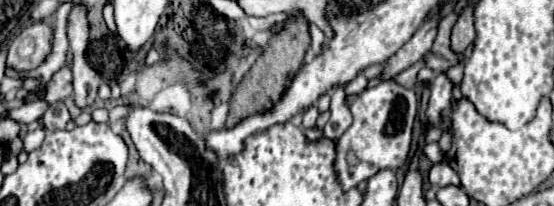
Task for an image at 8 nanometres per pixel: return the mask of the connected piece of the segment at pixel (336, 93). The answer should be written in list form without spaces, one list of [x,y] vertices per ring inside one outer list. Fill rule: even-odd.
[[[334,86],[330,96],[332,96],[330,120],[324,126],[324,136],[330,140],[338,140],[348,130],[348,126],[352,124],[352,116],[350,116],[348,106],[344,104],[344,88],[342,86]]]

